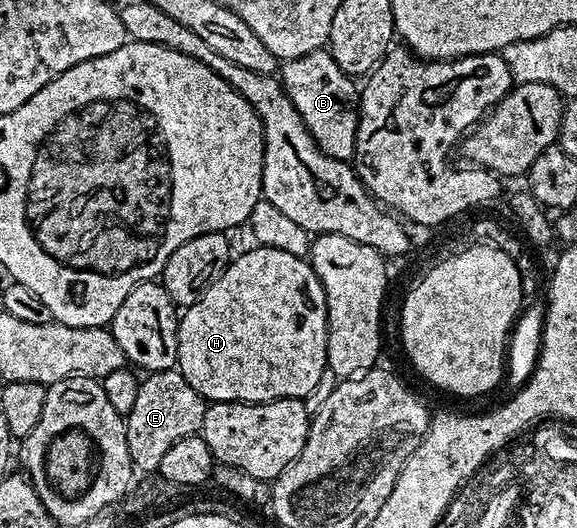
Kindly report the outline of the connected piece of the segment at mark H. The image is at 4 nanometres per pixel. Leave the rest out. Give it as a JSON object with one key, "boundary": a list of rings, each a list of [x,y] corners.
{"boundary":[[[254,247],[248,253],[234,258],[231,264],[223,270],[213,284],[204,291],[197,303],[186,306],[179,323],[179,372],[185,375],[189,387],[197,391],[208,402],[213,401],[276,401],[282,397],[307,397],[313,387],[317,387],[317,379],[321,379],[327,372],[327,296],[311,270],[310,260],[289,254],[287,251],[272,248]]]}

